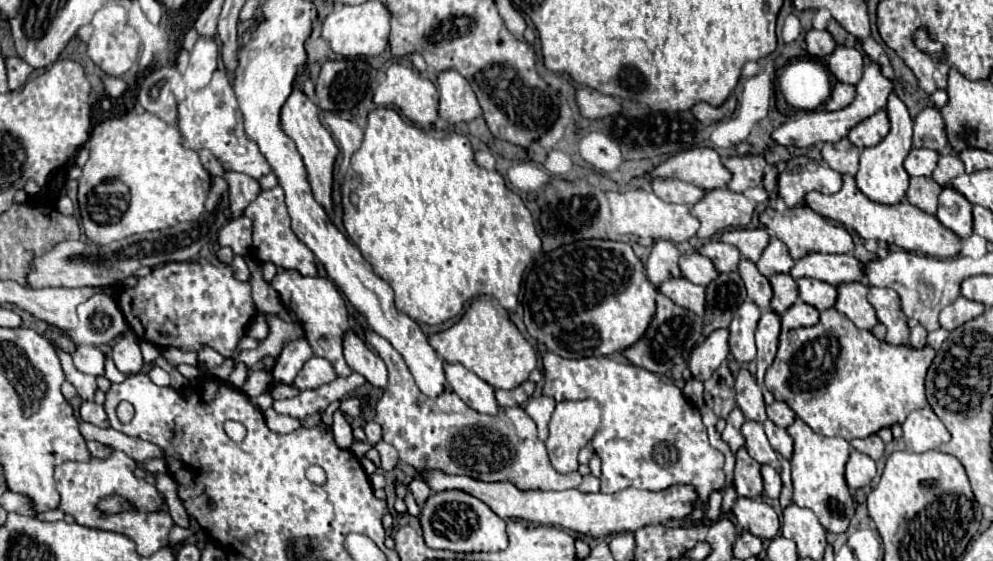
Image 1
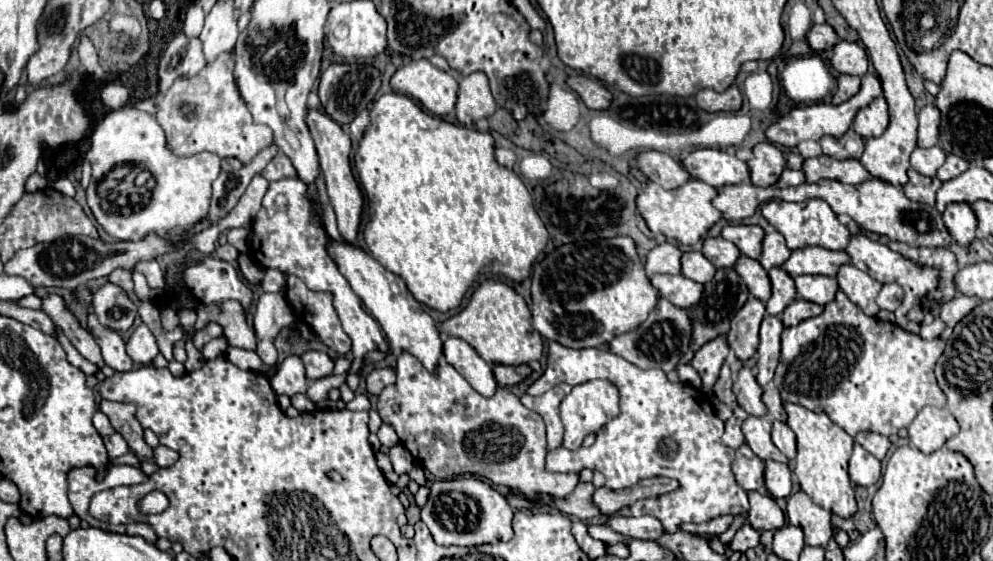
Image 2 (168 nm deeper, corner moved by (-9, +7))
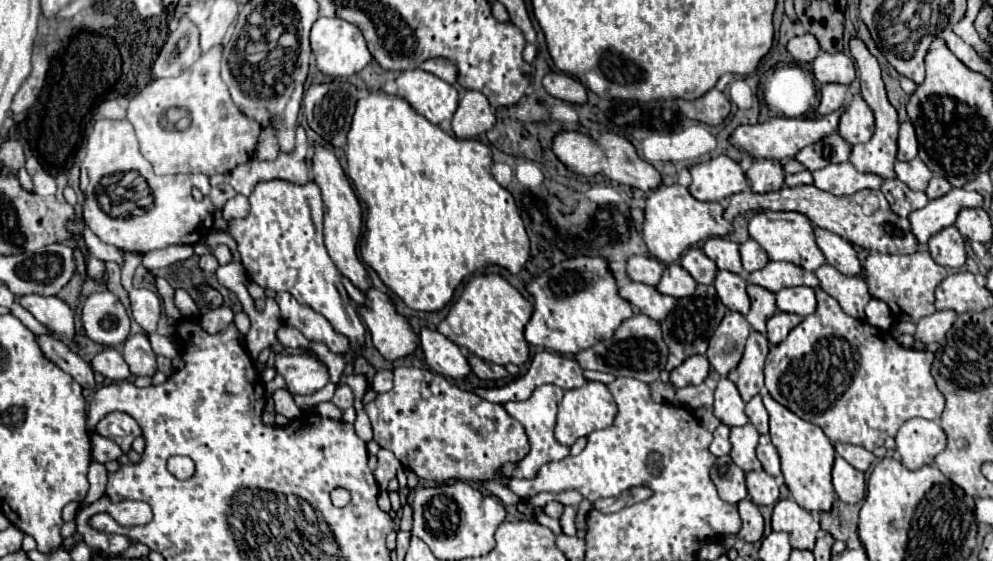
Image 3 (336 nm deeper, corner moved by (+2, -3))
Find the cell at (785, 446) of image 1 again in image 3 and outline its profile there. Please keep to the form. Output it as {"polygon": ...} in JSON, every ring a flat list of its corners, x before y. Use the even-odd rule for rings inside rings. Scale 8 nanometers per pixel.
{"polygon":[[761,436,759,446,757,446,757,458,763,464,763,470,771,476,779,476,781,474,781,466,779,466,779,452,777,448,771,444,769,436]]}

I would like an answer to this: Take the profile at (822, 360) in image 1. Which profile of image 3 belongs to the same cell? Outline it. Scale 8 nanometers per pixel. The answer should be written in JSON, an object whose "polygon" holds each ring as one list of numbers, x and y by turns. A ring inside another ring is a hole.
{"polygon":[[817,288,815,292,817,292,817,310,805,316,803,322,795,326,781,344,769,348,769,356,765,362,765,388,771,394,771,398,789,408,799,418,817,424,829,436,831,442,857,444,867,450,883,446,885,438,895,436,901,424,909,418,919,416,927,420,937,420,945,408,945,398,937,390,935,380,929,372,933,352,901,346,887,330,877,330,867,322,847,316,841,310,839,302,829,294,825,294,821,288]]}

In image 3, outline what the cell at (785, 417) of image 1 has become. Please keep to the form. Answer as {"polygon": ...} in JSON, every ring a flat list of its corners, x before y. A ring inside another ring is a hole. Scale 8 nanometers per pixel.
{"polygon":[[759,394,751,398,751,402,745,408,745,414,749,416,751,424,757,428,759,434,769,434,769,416,767,416,767,410,765,410]]}

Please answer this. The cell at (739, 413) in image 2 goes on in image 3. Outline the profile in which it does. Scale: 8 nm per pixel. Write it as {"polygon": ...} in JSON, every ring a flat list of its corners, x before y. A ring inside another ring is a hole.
{"polygon":[[719,424,717,426,717,430,713,432,713,442,711,442,711,454,715,454,715,456,725,456,725,454,729,454,729,450,731,450,731,442,729,442,729,426,725,426,725,424]]}

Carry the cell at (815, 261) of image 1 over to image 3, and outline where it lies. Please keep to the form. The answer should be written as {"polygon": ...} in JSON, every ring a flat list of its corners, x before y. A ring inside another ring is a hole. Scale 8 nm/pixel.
{"polygon":[[769,262,763,270,757,270,757,274,749,274,747,282,759,284,771,292,779,292,789,286,819,286,819,278,813,272,793,262]]}

